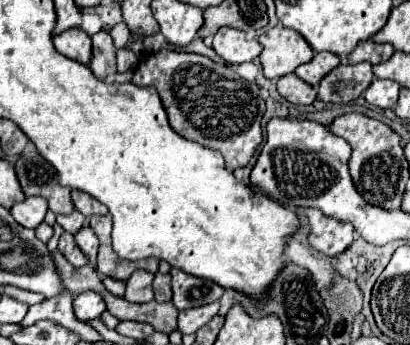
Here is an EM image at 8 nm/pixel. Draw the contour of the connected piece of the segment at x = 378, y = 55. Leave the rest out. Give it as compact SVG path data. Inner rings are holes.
M360 41L358 45L356 45L356 49L348 55L348 59L346 59L346 63L348 65L354 65L354 63L362 63L362 61L368 61L368 63L372 63L372 65L376 65L376 63L382 63L382 61L388 61L388 57L392 57L392 53L394 53L394 47L392 45L378 45L378 43L374 43L374 41Z

